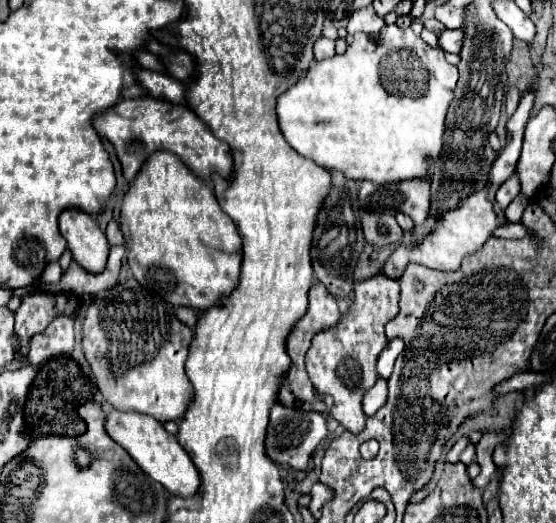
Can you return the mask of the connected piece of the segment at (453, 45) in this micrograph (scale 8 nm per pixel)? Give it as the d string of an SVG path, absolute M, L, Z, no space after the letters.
M446 30L444 34L440 34L438 40L440 40L440 46L444 52L460 54L462 42L464 42L464 30Z

